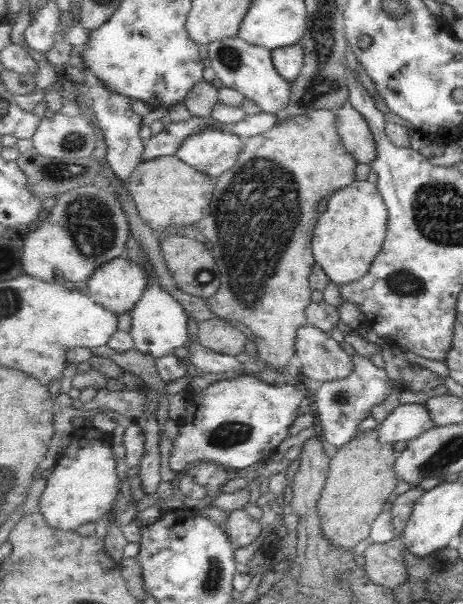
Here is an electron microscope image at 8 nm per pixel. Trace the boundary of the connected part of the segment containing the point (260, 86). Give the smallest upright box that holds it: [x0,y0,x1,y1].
[208,36,291,114]

